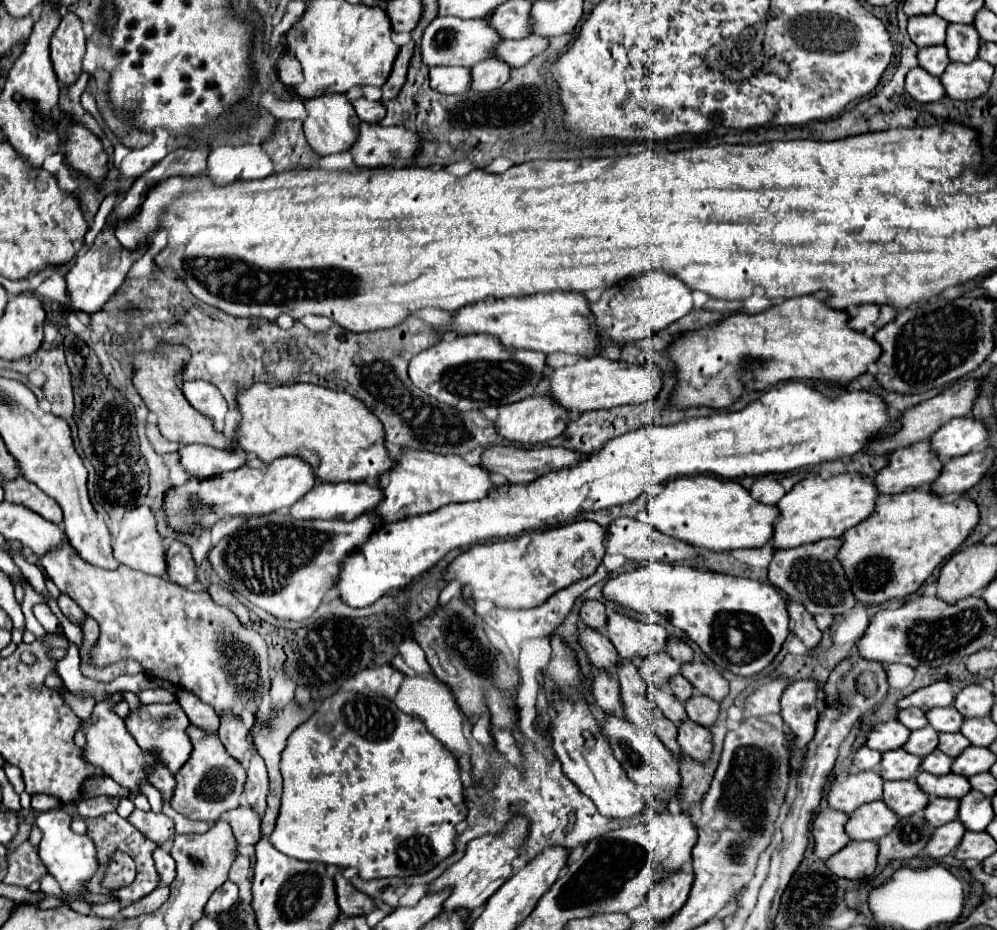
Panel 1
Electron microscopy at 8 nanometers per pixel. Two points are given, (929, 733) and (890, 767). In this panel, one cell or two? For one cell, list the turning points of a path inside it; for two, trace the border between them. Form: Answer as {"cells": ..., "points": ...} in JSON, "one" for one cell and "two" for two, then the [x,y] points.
{"cells":"two","points":[[901,748],[904,749],[907,753],[911,753],[911,755],[922,758]]}

